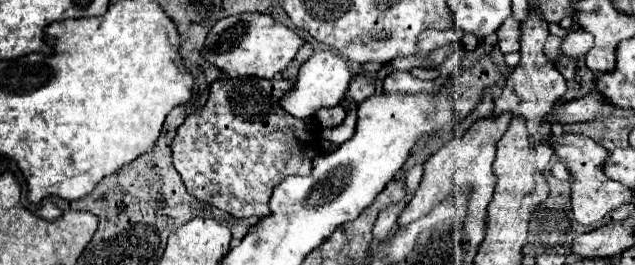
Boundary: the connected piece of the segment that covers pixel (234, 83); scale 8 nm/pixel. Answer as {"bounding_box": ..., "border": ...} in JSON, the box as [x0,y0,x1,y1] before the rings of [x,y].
{"bounding_box":[172,77,322,217],"border":[[[236,77],[236,79],[218,79],[212,83],[210,87],[210,97],[206,101],[206,105],[202,109],[198,109],[196,113],[192,113],[180,127],[178,127],[178,135],[176,135],[176,147],[172,145],[172,163],[176,167],[176,171],[180,173],[186,189],[190,195],[194,195],[196,199],[212,205],[212,207],[218,207],[234,217],[266,217],[270,215],[270,209],[268,209],[268,201],[270,201],[270,195],[272,195],[272,189],[282,183],[284,177],[288,175],[306,175],[310,173],[312,169],[312,161],[314,157],[322,151],[320,147],[320,133],[318,133],[318,125],[312,121],[312,119],[296,119],[292,117],[290,113],[286,113],[280,105],[282,97],[294,87],[292,81],[288,79],[262,79],[262,77]]]}

